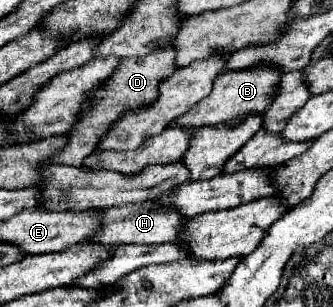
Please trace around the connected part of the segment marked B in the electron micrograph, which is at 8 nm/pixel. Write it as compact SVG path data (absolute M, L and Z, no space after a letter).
M256 67L254 71L228 71L214 81L214 89L208 97L198 101L186 115L172 121L172 127L184 129L200 129L206 125L226 123L228 127L236 127L246 119L246 115L260 115L266 105L270 105L270 95L278 83L278 71L270 71L270 67Z

